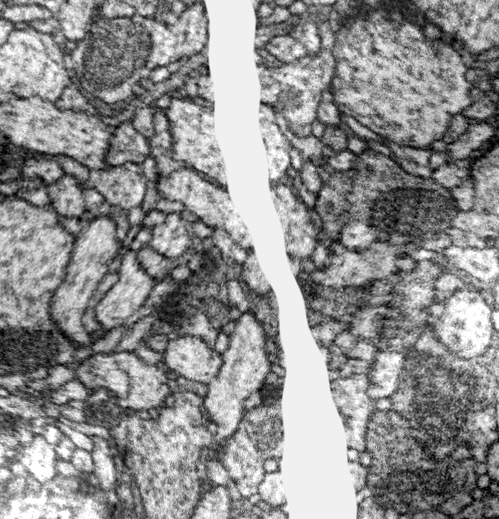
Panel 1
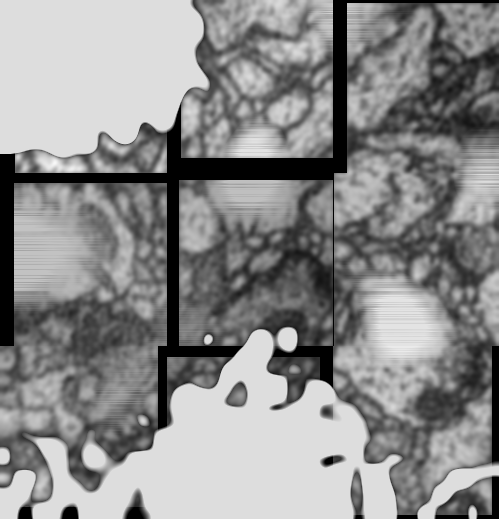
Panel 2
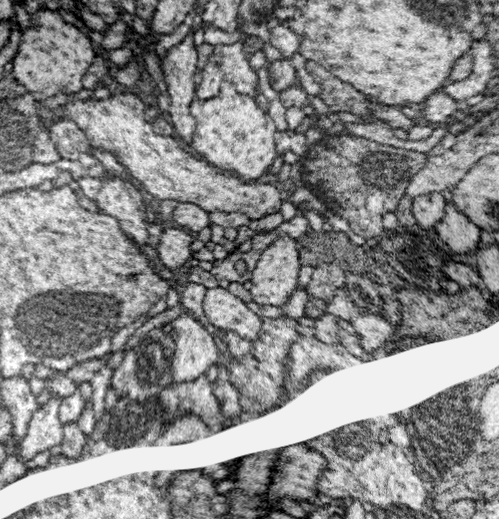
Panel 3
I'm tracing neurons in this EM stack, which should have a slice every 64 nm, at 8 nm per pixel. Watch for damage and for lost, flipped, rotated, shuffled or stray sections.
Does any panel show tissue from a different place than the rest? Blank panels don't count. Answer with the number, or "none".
none

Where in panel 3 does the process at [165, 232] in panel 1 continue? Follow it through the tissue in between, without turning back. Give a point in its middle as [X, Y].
[189, 216]

